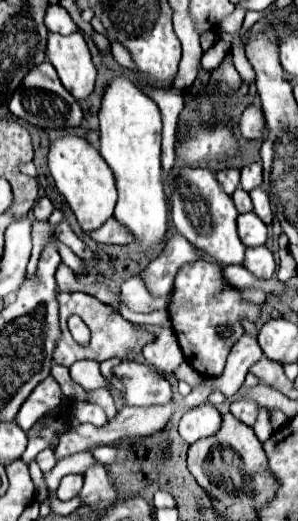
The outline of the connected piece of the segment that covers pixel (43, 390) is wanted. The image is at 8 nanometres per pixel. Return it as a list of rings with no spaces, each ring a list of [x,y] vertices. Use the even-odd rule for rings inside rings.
[[[46,377],[44,381],[40,381],[36,385],[36,391],[32,391],[32,395],[28,395],[28,399],[24,401],[24,407],[20,407],[20,415],[16,415],[16,423],[28,431],[44,413],[64,405],[68,399],[66,395],[60,391],[60,387],[56,385],[56,381],[52,377]]]

